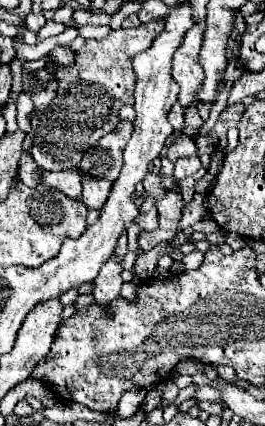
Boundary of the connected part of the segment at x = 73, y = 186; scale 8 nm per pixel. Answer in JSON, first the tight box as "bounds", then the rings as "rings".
{"bounds":[42,170,82,198],"rings":[[[62,170],[62,172],[44,172],[42,176],[42,184],[60,188],[66,196],[72,198],[80,198],[82,192],[82,184],[80,184],[80,174],[74,170]]]}

